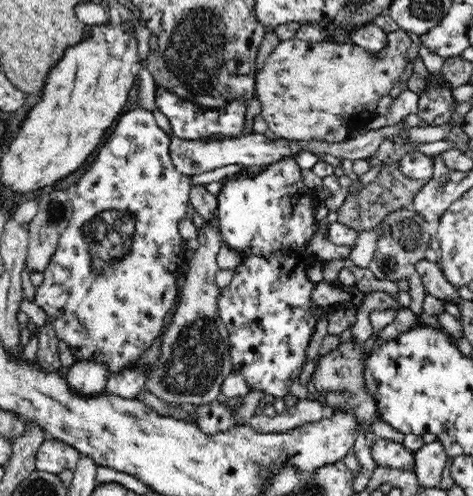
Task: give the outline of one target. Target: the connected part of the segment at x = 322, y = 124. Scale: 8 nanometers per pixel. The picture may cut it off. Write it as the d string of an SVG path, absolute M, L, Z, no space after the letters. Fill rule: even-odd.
M399 29L396 32L390 32L387 36L388 44L380 54L369 54L360 46L350 43L334 42L334 39L318 43L305 42L296 38L281 41L280 44L276 46L276 49L268 56L261 72L257 74L255 84L255 94L258 97L258 101L260 101L261 115L267 122L269 129L272 130L278 138L290 141L311 142L316 140L328 143L346 141L351 132L362 128L367 122L370 122L370 119L376 114L378 100L380 100L382 96L390 95L392 88L401 84L402 76L404 76L404 72L406 72L407 62L414 62L417 56L419 56L420 49L410 39L406 31Z

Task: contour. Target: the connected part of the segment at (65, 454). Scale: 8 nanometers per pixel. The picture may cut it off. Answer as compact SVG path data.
M47 438L36 452L35 468L58 475L64 470L74 470L80 452L57 438Z

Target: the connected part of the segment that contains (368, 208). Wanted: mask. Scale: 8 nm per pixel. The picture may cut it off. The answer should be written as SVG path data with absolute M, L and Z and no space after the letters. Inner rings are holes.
M394 162L390 166L384 166L373 182L362 185L357 193L346 194L343 204L337 211L337 221L358 233L364 230L375 230L382 224L388 213L410 205L425 180L406 176L400 171L398 164L399 162Z

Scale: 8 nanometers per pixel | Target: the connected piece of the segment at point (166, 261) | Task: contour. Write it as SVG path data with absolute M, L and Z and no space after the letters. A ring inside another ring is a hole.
M141 106L120 115L117 118L116 126L110 134L110 138L98 148L98 154L92 162L90 168L77 181L76 194L71 200L73 213L68 221L67 227L60 235L58 246L48 261L48 266L43 270L44 282L36 289L34 294L34 304L44 309L47 318L52 321L58 338L64 340L73 354L74 362L78 359L94 359L102 361L108 367L108 374L120 372L123 368L137 366L138 359L145 350L152 346L152 342L160 336L160 329L164 324L164 316L170 312L170 308L176 304L178 294L177 278L185 276L183 274L184 261L186 258L186 248L182 246L184 240L178 233L178 222L185 218L188 210L189 192L192 188L190 176L186 176L175 169L170 156L170 138L168 134L156 123L152 112L144 110Z

